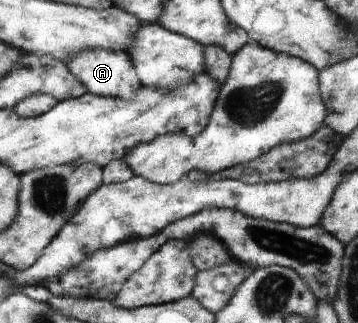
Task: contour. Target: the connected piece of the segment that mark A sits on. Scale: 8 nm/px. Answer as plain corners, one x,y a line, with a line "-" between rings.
97,49
85,50
83,54
77,54
77,58
71,58
65,64
77,76
88,92
97,96
133,98
142,85
136,66
134,66
131,58
125,52

